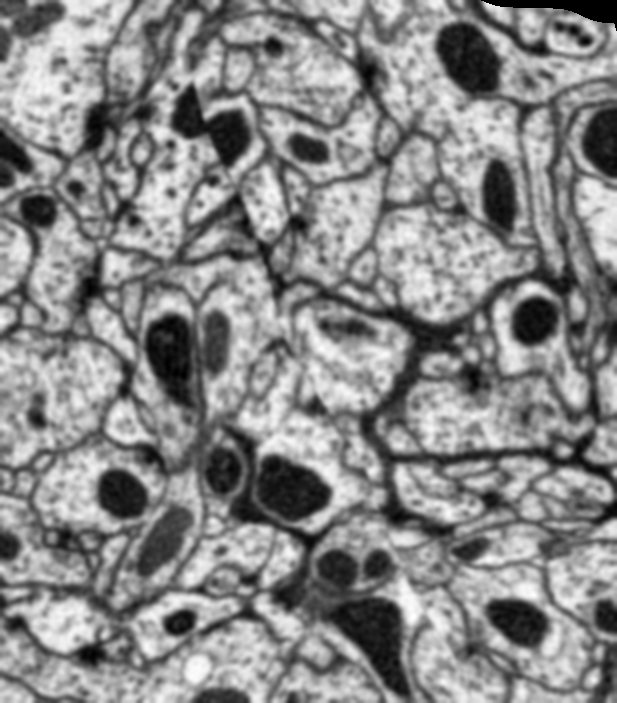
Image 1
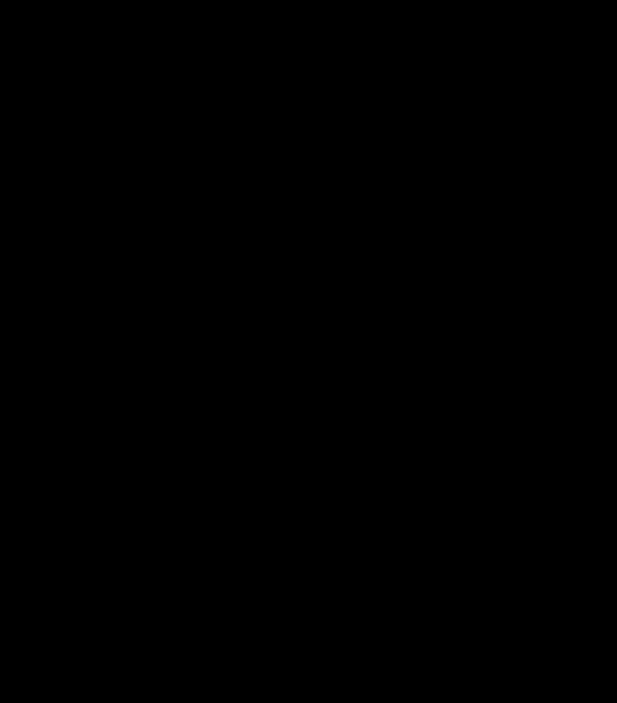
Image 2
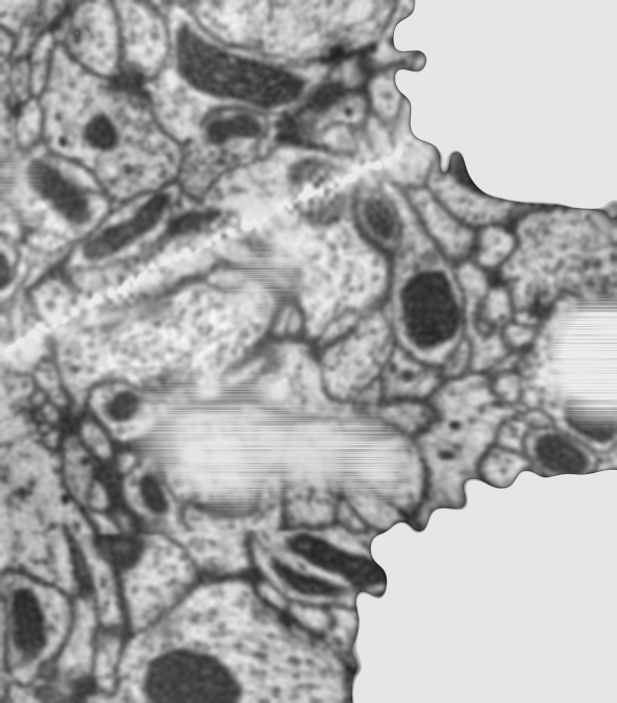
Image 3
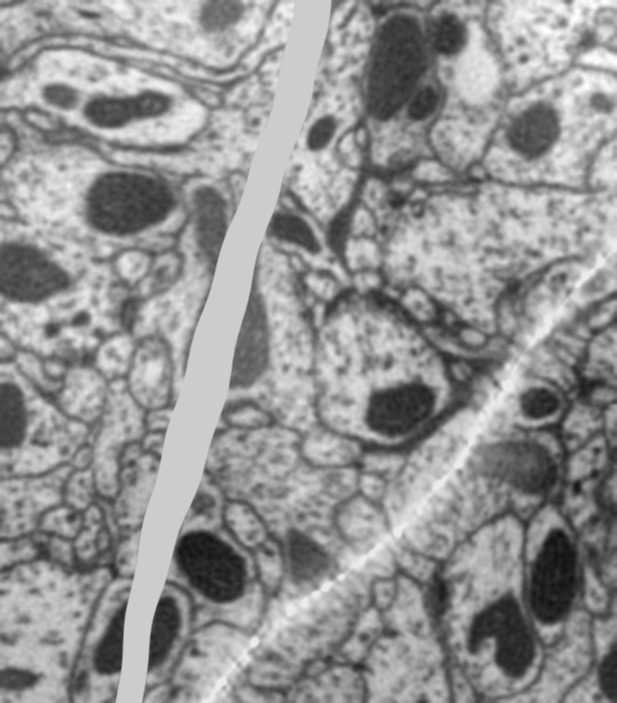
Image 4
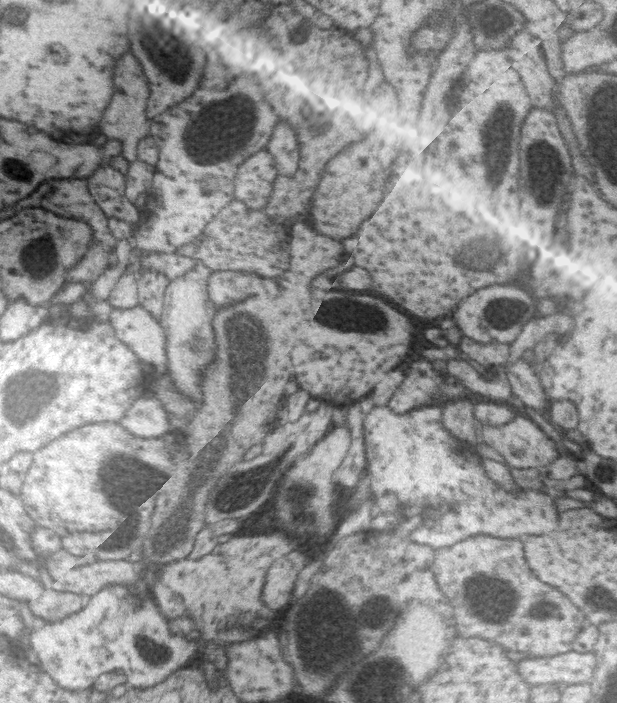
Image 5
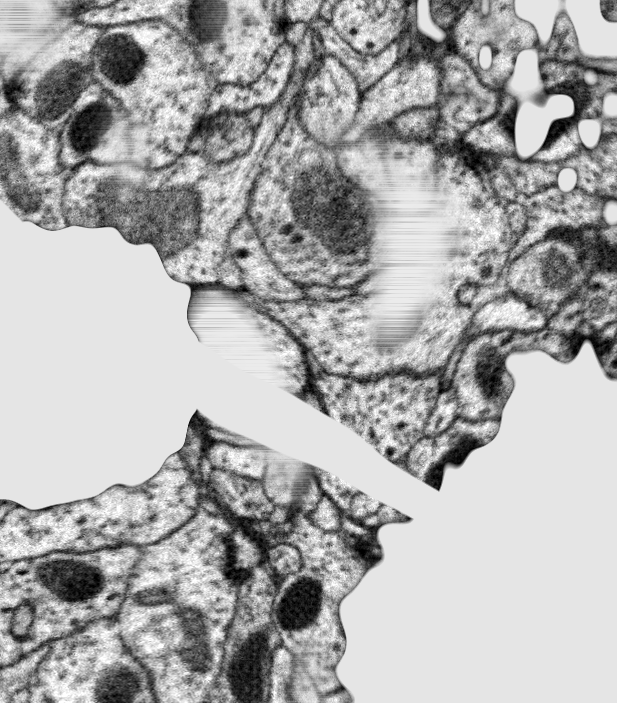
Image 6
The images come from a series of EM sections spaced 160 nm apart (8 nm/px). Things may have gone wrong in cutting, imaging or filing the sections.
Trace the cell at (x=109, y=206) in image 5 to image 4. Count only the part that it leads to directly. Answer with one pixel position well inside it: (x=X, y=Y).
(x=79, y=490)

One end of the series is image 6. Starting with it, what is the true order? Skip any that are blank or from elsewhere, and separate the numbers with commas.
6, 4, 5, 1, 3

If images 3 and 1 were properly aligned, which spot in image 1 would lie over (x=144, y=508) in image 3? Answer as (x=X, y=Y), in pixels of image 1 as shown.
(x=510, y=221)

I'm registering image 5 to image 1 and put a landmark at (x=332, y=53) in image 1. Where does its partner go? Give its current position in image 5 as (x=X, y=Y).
(x=341, y=46)

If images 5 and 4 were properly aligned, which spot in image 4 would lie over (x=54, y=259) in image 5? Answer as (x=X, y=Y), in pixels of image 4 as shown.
(x=12, y=418)

